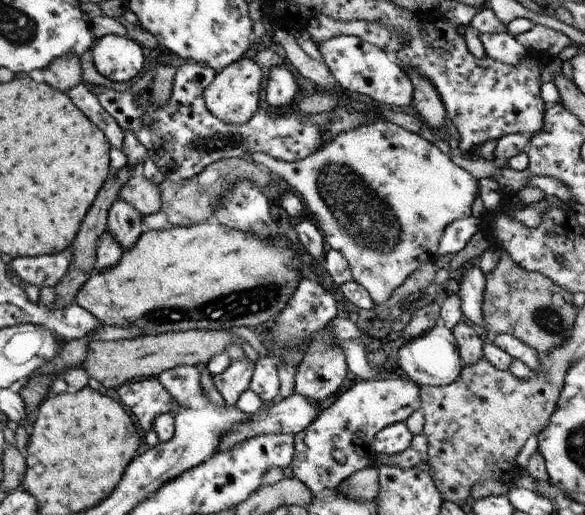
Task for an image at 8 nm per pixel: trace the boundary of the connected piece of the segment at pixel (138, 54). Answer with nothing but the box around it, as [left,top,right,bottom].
[93,34,145,83]

